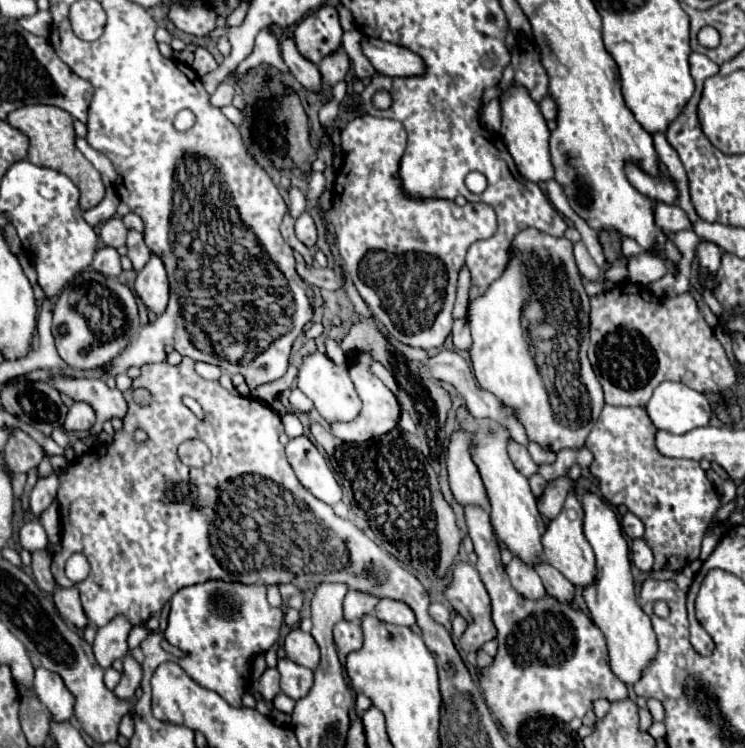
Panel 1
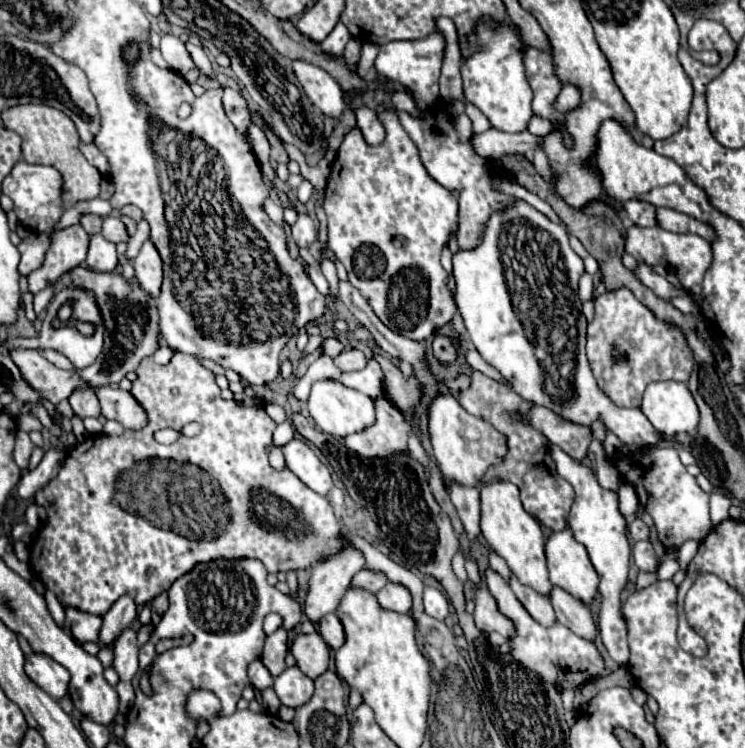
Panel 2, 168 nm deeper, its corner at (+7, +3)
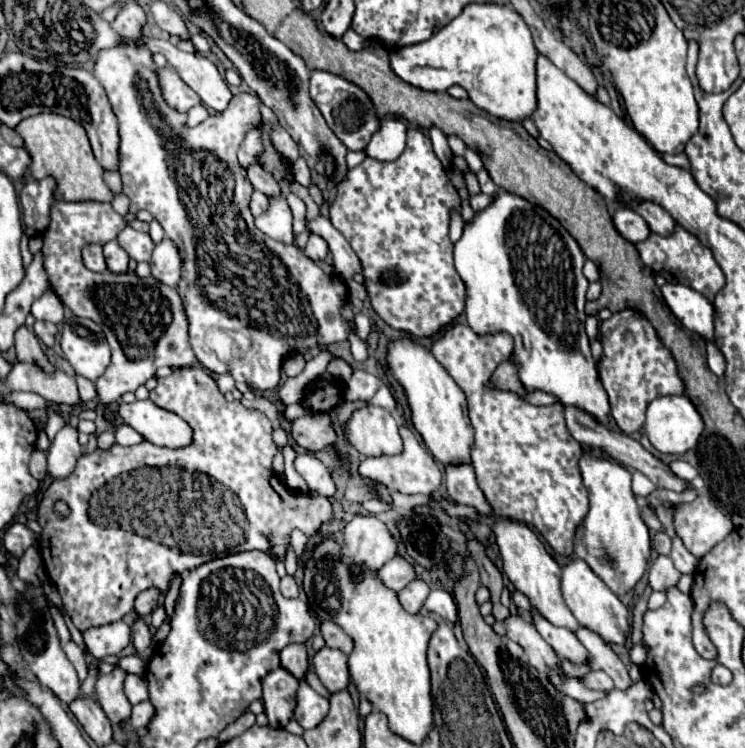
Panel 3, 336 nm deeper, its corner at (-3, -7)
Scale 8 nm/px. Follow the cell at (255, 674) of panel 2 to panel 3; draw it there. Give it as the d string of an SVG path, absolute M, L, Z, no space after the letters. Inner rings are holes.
M274 669L262 679L264 687L264 713L268 715L268 721L272 727L286 727L286 723L292 719L292 711L296 705L296 687L298 681L288 675L288 671Z

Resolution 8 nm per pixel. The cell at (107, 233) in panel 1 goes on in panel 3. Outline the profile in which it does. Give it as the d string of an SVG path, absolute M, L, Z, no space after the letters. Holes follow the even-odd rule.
M126 225L118 237L116 237L118 245L136 261L150 261L150 255L152 255L152 249L154 249L154 243L150 239L148 233L140 233L136 229L132 229L130 225Z

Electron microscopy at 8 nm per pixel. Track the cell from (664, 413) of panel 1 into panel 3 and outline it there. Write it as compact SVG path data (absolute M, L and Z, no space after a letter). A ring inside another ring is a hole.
M670 395L670 397L656 397L648 405L646 413L646 435L650 443L660 451L660 453L686 453L696 447L702 431L704 431L704 421L700 413L696 411L694 403L686 395Z

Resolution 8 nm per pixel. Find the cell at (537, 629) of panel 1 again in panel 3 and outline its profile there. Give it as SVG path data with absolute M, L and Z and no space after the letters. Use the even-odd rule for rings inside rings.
M452 465L452 467L446 467L444 473L446 473L448 495L454 503L470 505L480 515L494 517L492 507L488 505L484 493L480 491L480 487L476 483L476 475L472 471L472 465Z

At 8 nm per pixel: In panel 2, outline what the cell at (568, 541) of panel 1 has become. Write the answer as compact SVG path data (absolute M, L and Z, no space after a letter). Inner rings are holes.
M566 527L564 531L552 533L550 539L546 541L546 559L548 559L548 571L550 571L550 583L554 587L564 589L566 593L574 595L576 599L580 599L584 605L590 605L594 601L594 597L598 595L598 573L594 569L594 565L588 559L586 547L580 545L570 529Z

